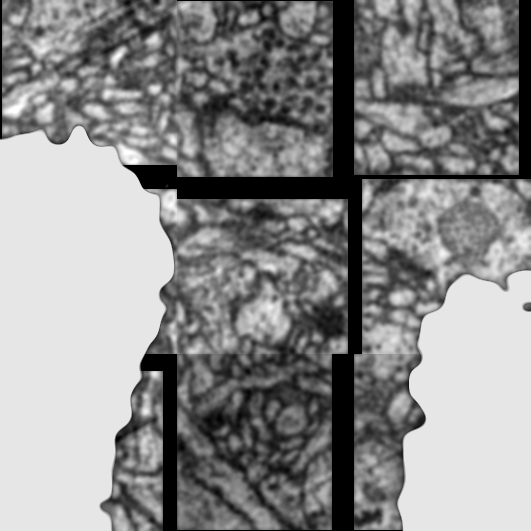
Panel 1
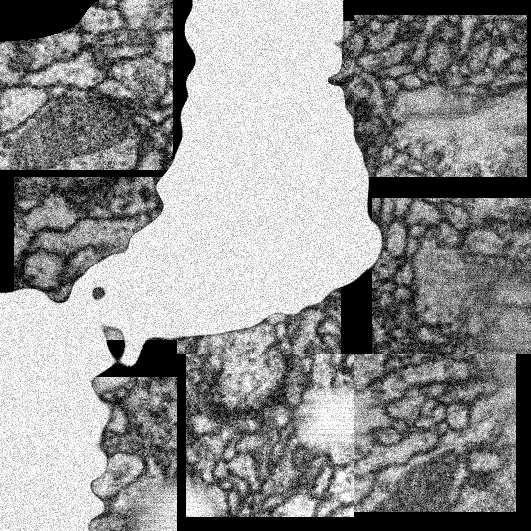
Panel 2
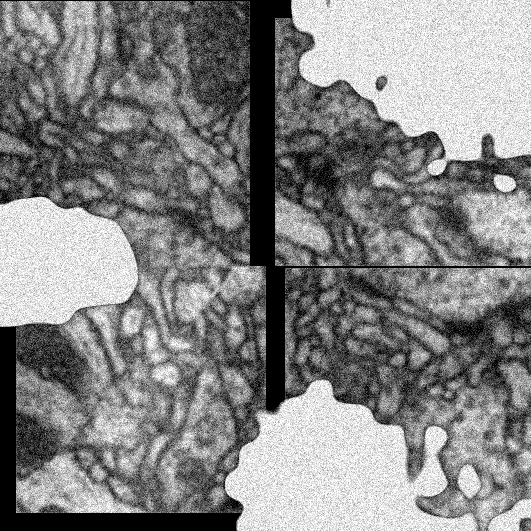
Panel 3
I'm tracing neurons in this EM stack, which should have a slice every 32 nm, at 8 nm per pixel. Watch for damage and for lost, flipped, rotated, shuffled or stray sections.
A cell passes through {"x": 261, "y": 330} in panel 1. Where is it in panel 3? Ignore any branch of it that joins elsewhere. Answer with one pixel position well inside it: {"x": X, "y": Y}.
{"x": 236, "y": 274}

